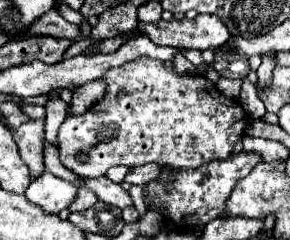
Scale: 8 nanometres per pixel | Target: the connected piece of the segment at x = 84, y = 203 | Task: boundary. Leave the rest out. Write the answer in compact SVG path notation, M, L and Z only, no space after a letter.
M78 188L78 198L74 198L74 202L70 204L70 212L82 212L82 210L88 210L92 204L96 204L98 202L98 198L96 198L96 194L92 192L92 190L88 190L88 188Z

